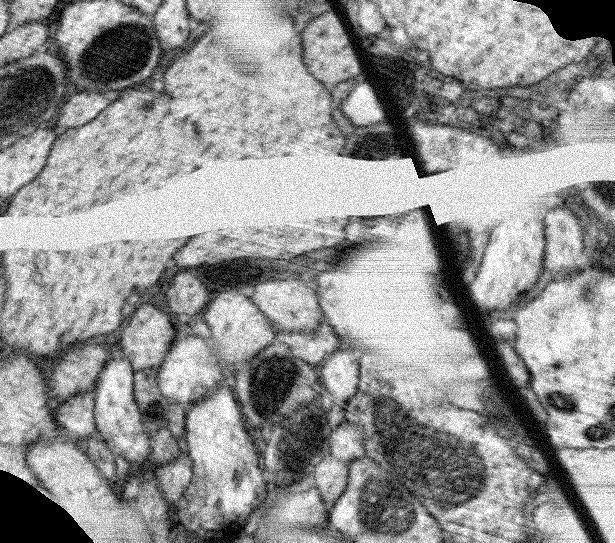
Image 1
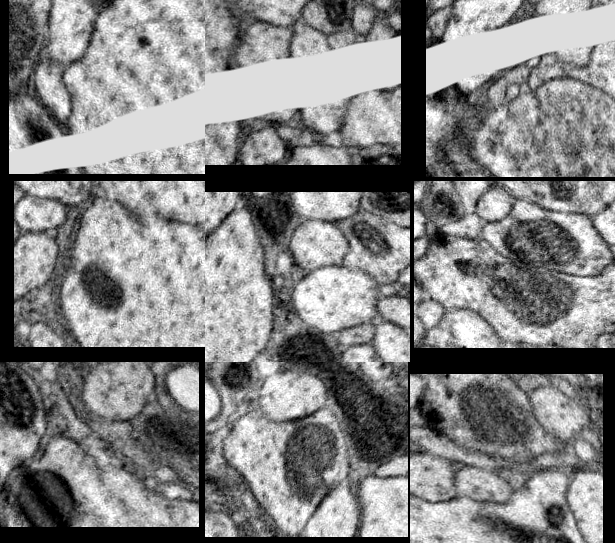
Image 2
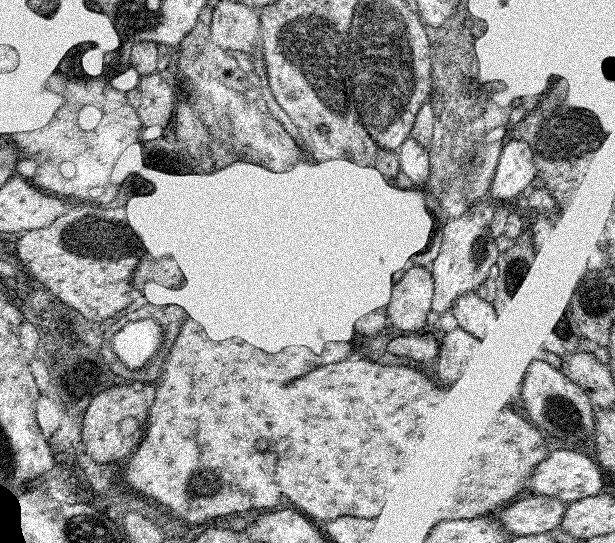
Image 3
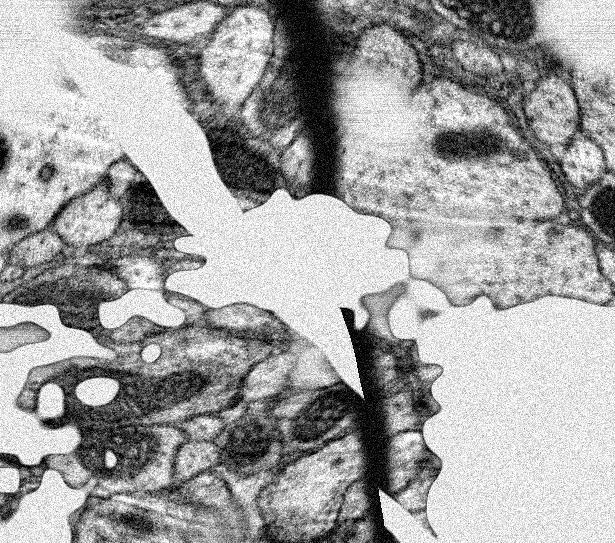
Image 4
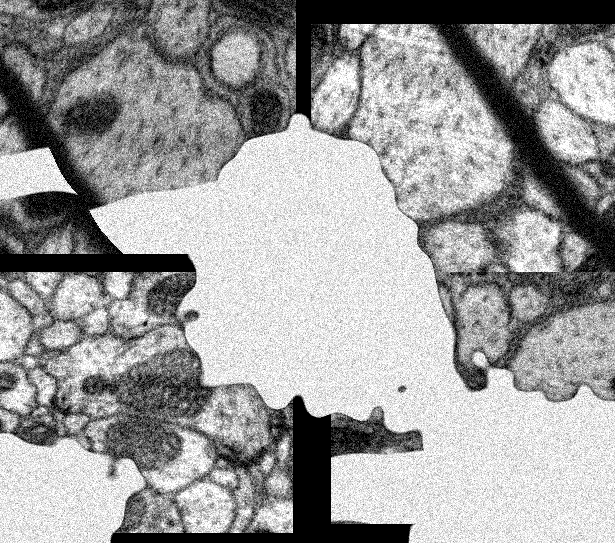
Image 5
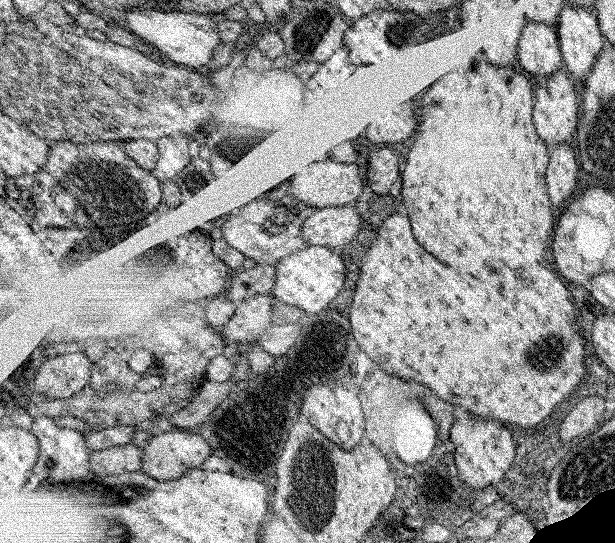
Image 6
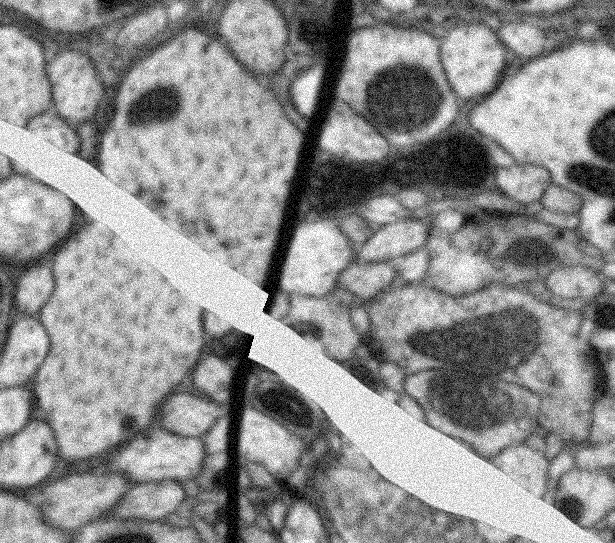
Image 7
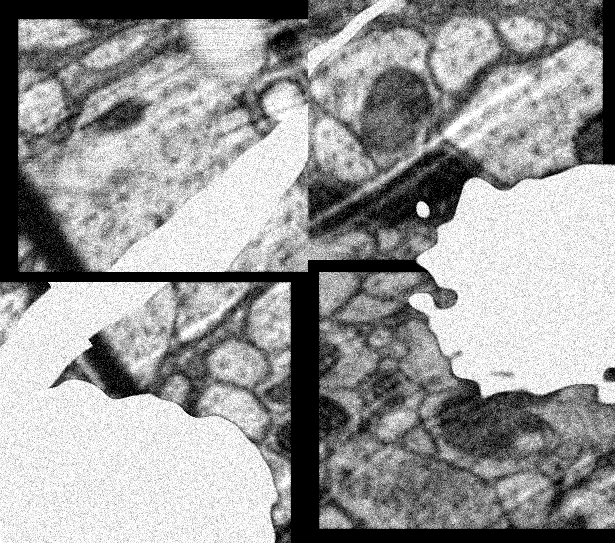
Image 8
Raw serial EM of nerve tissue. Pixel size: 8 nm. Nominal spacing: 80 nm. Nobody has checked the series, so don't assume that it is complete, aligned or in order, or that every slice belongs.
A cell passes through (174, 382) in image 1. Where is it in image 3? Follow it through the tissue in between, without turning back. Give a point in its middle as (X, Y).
(473, 315)

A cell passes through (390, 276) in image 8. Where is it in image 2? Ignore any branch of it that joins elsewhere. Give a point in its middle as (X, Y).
(399, 351)

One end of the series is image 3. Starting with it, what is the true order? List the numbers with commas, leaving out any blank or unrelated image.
3, 8, 6, 7, 2, 5, 4, 1

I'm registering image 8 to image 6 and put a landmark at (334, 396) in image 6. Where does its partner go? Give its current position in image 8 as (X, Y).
(333, 171)

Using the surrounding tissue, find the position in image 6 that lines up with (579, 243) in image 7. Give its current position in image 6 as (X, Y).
(67, 422)

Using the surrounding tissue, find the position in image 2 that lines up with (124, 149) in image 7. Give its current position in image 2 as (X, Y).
(96, 244)

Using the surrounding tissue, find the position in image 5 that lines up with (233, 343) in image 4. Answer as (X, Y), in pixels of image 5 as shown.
(70, 357)

